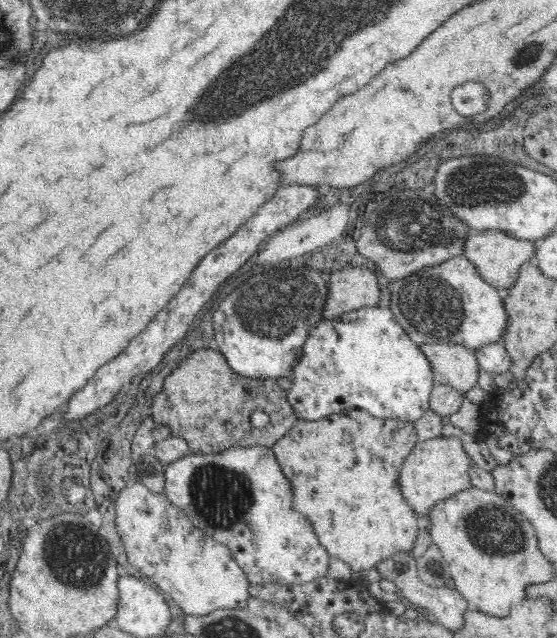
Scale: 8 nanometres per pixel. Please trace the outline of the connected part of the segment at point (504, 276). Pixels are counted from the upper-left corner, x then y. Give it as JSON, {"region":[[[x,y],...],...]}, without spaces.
{"region":[[[470,229],[470,234],[463,244],[463,254],[475,265],[483,281],[493,285],[498,291],[503,291],[517,282],[521,264],[533,259],[535,245],[534,241],[519,240],[503,231]]]}

